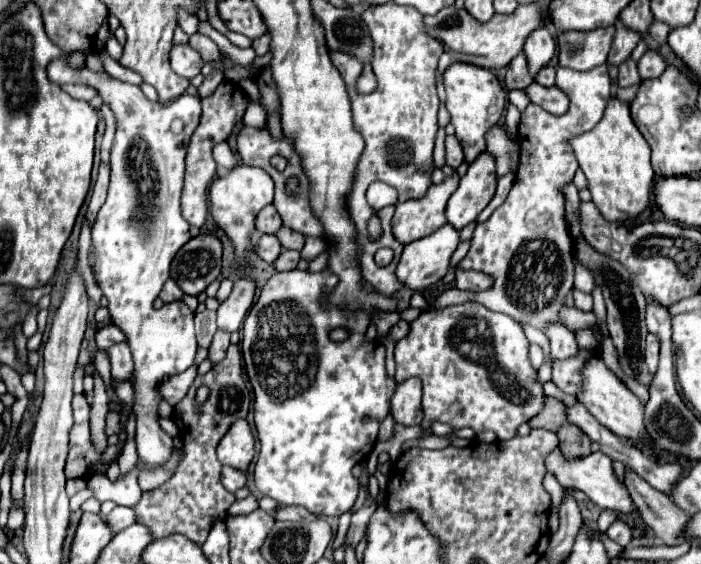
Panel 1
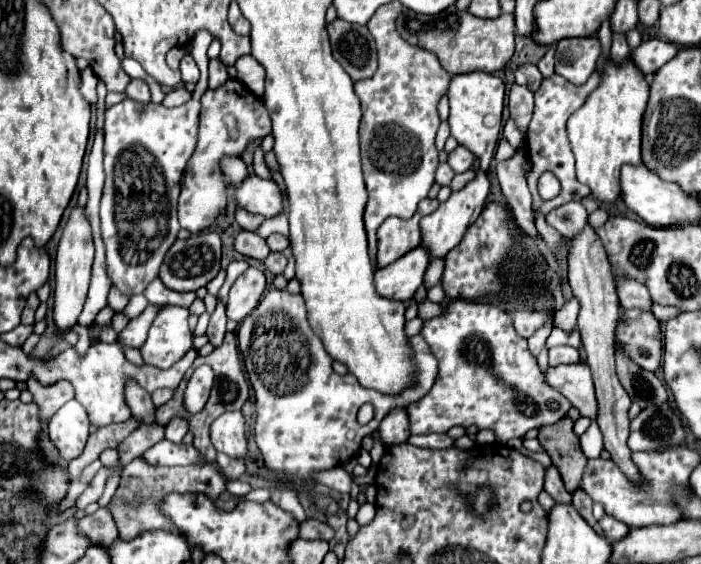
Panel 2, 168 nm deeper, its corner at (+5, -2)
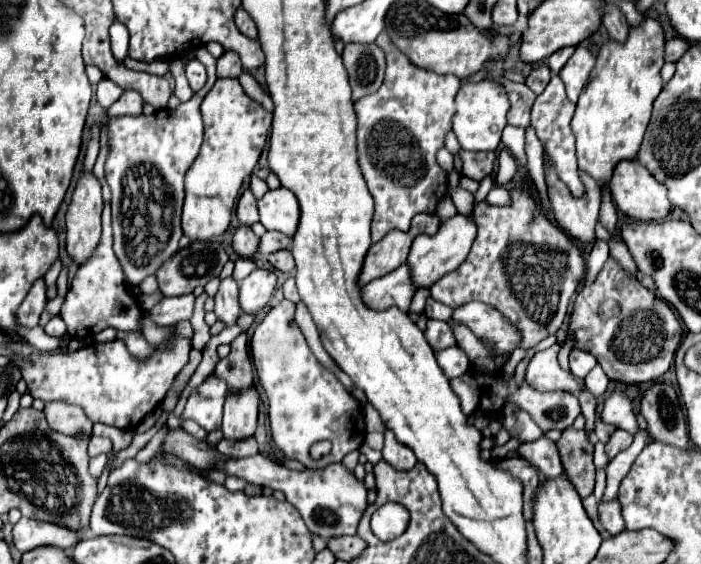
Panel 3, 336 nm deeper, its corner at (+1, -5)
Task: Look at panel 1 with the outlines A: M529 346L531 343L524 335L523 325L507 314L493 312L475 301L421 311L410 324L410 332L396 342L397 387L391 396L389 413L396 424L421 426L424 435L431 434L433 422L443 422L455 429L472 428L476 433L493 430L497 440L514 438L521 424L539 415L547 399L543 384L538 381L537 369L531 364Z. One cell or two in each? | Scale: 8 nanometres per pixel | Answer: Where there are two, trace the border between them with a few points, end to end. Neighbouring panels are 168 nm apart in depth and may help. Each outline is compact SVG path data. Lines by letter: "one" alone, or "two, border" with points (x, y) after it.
A: two, border (397, 384), (412, 376), (416, 376), (420, 380), (420, 404), (423, 415), (419, 425)

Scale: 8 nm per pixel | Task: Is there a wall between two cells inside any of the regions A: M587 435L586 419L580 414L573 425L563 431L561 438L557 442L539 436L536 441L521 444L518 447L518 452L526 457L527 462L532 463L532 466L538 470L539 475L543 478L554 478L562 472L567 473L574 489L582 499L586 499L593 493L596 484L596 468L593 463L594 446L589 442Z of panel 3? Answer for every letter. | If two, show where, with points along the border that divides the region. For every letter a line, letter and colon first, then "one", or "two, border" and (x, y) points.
A: two, border (556, 442), (560, 463), (564, 471)

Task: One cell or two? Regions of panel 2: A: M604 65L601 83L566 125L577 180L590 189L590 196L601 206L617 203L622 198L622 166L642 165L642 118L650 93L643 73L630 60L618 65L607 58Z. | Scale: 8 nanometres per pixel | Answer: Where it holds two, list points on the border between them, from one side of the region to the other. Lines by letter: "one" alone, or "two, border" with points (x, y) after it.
A: one

